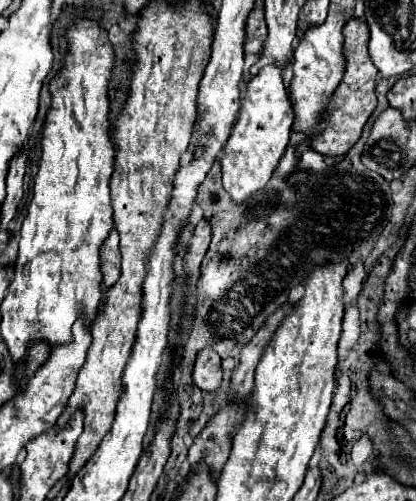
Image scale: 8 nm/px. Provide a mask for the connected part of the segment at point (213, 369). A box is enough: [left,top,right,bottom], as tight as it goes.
[193,349,223,391]

